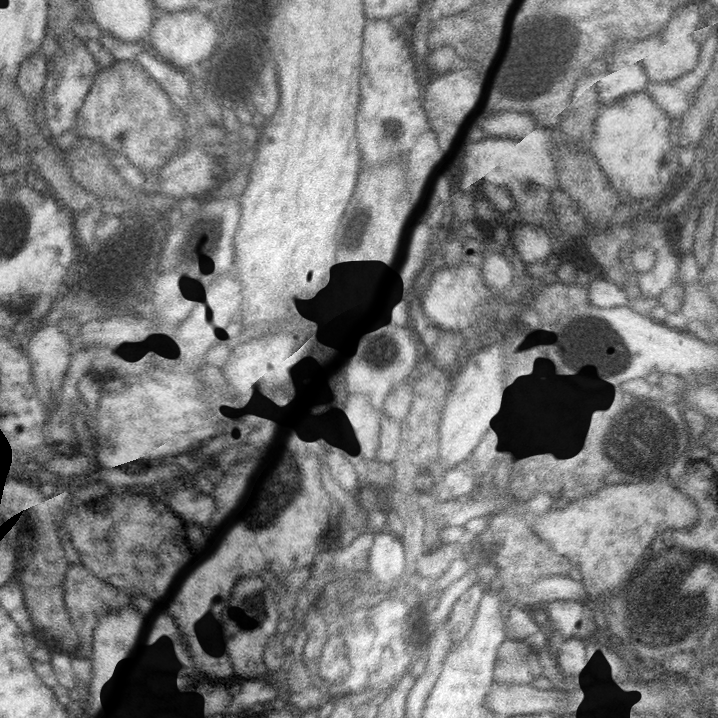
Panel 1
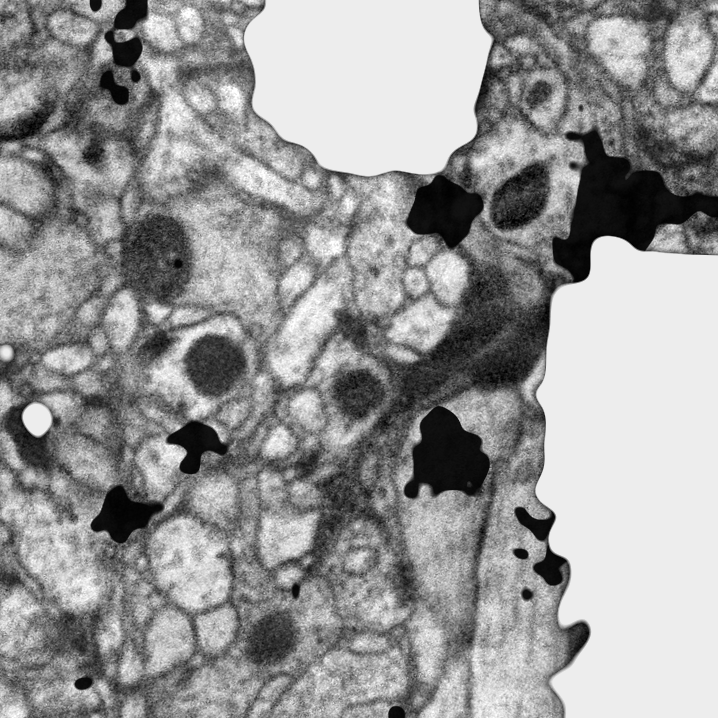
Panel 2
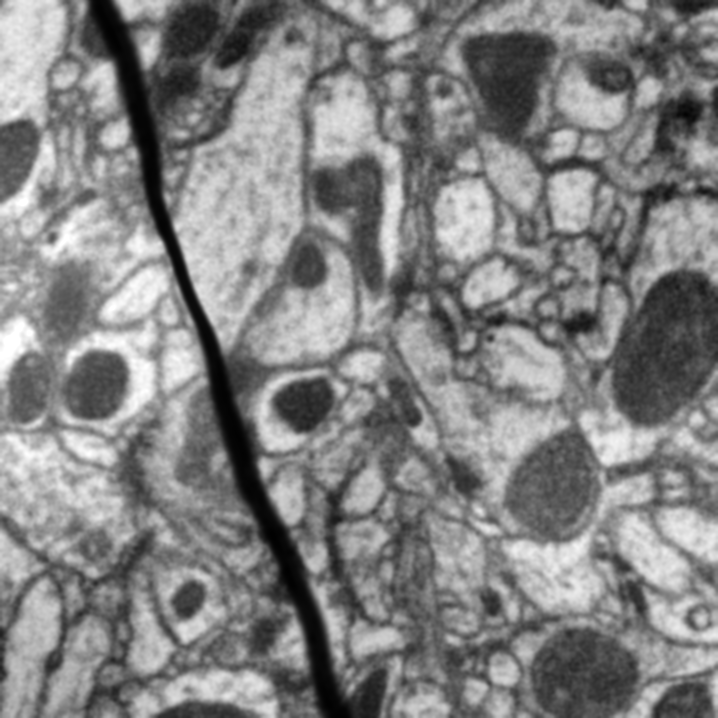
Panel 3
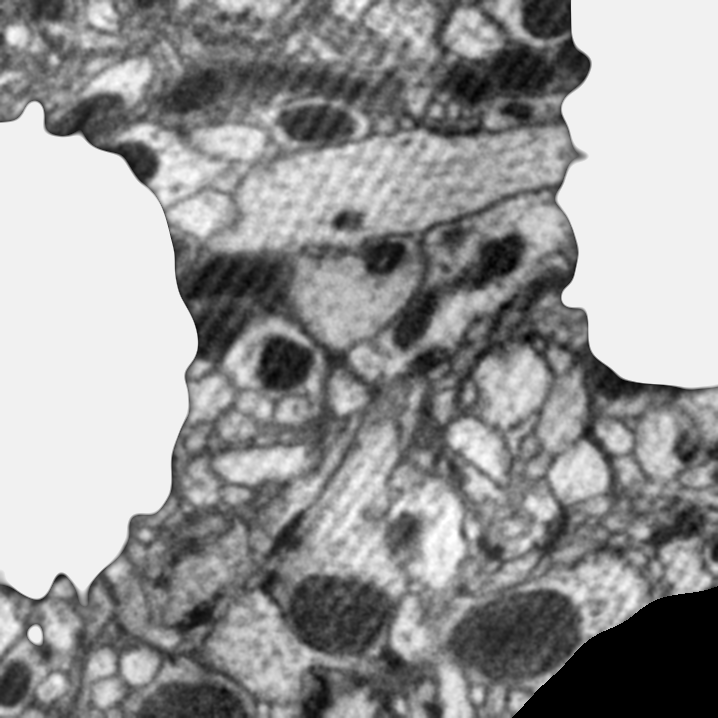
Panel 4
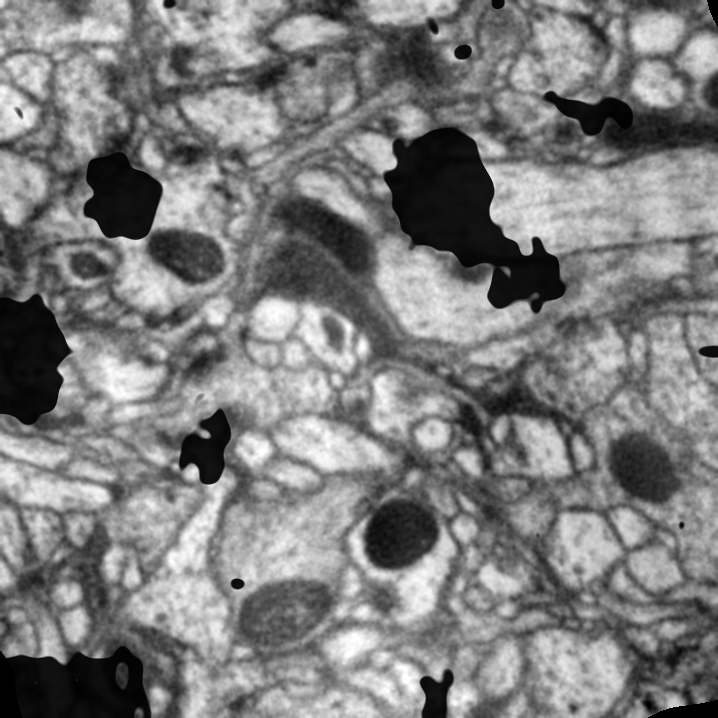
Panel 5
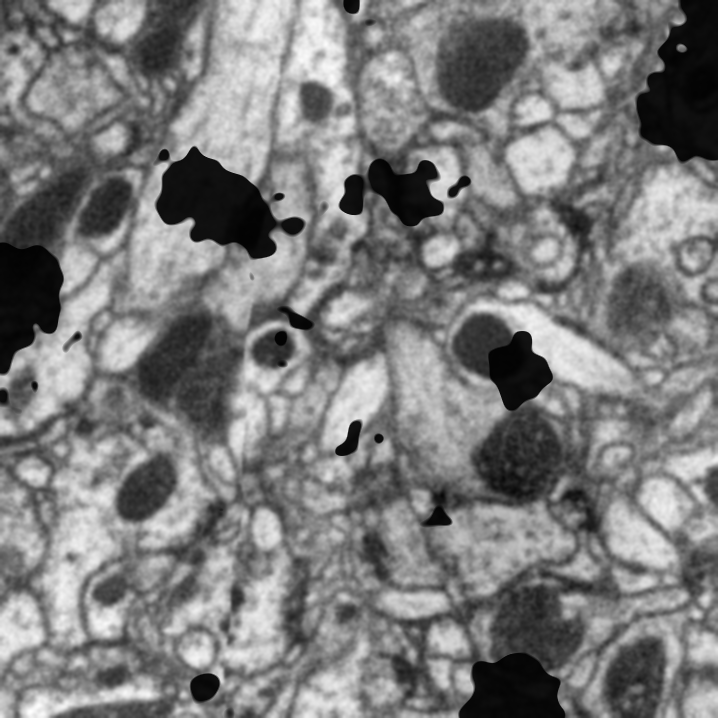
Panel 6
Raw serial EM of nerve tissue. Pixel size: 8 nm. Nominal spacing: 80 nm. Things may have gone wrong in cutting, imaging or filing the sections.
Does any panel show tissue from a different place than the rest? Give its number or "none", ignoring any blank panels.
none

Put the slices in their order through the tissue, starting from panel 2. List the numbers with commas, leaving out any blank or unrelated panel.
2, 5, 1, 6, 4, 3

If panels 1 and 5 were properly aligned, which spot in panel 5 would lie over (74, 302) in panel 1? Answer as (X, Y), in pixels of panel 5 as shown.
(369, 38)

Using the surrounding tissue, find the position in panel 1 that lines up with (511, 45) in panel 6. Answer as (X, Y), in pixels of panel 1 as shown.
(560, 29)

